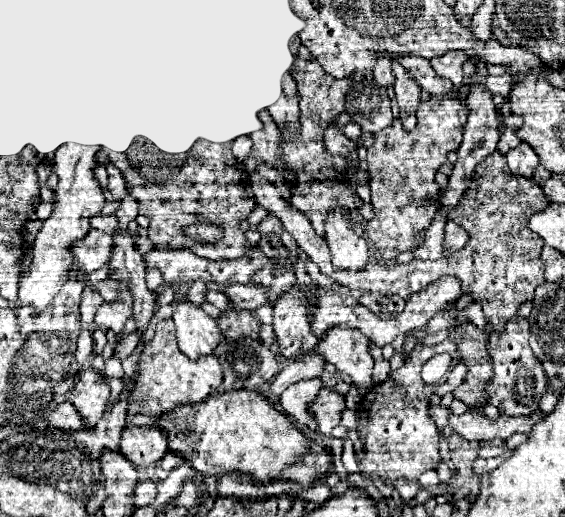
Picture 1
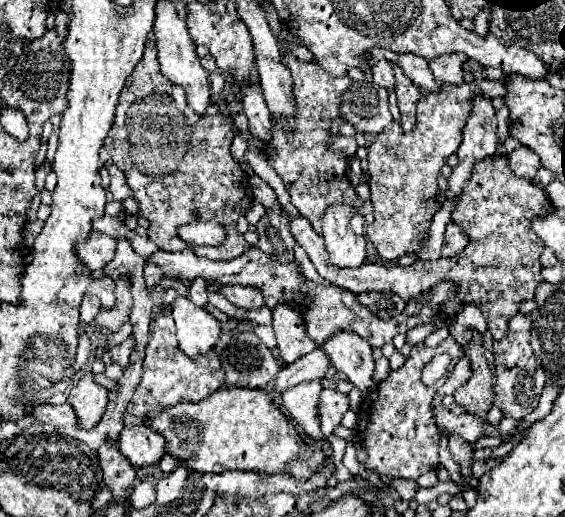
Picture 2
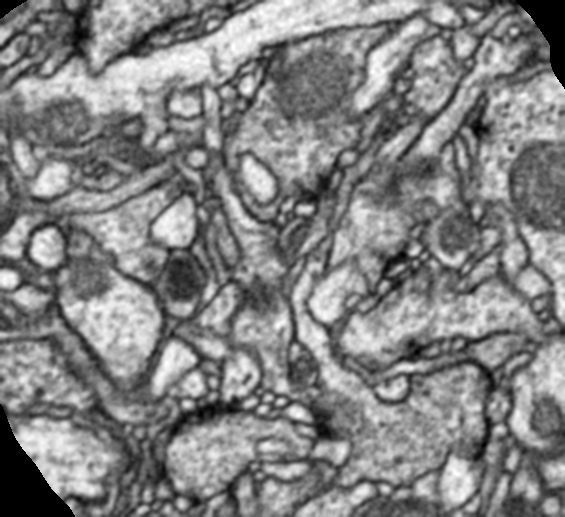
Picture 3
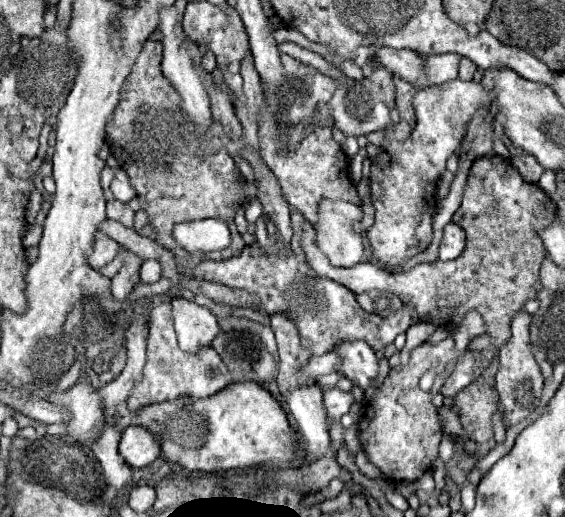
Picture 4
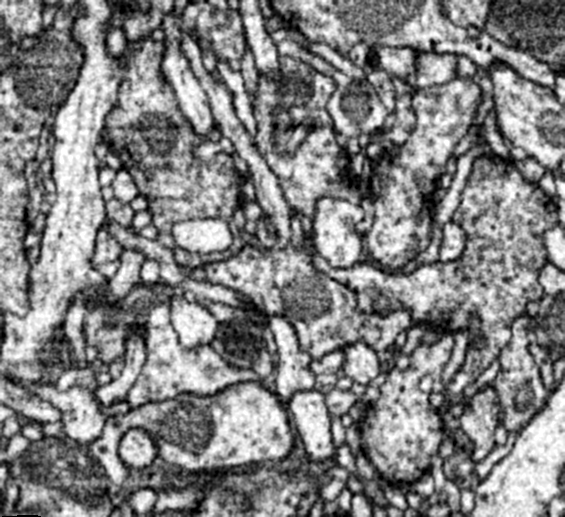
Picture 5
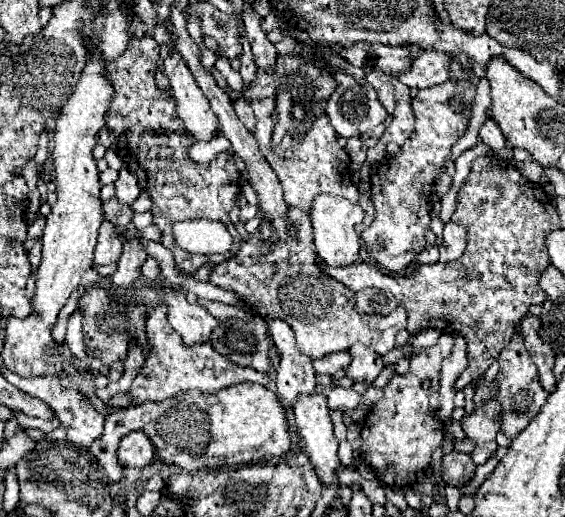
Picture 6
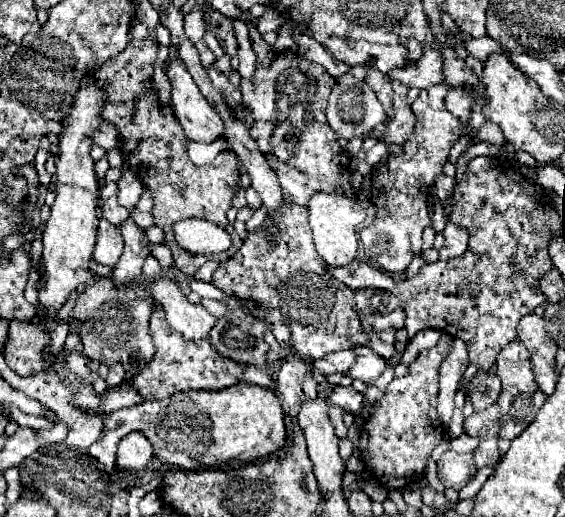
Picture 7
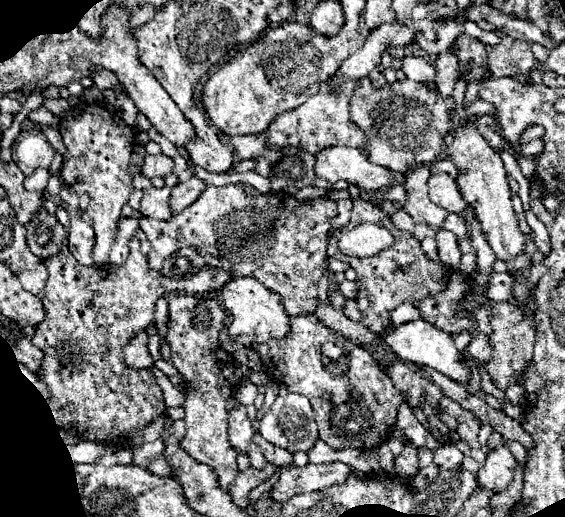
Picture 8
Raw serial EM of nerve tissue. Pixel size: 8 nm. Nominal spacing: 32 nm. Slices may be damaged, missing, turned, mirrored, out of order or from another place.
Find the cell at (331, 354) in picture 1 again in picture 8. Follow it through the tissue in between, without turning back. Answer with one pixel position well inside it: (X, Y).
(154, 202)

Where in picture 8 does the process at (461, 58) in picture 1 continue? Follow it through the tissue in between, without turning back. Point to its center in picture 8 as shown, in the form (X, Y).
(246, 480)

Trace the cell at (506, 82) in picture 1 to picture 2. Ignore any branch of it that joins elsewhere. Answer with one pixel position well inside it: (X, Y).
(403, 168)

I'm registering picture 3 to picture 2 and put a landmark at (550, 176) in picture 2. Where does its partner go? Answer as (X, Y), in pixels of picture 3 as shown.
(502, 432)

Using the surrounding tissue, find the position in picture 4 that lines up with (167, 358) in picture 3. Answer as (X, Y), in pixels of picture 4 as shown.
(299, 410)

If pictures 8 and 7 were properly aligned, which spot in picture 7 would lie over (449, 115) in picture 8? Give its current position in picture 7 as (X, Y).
(69, 309)

